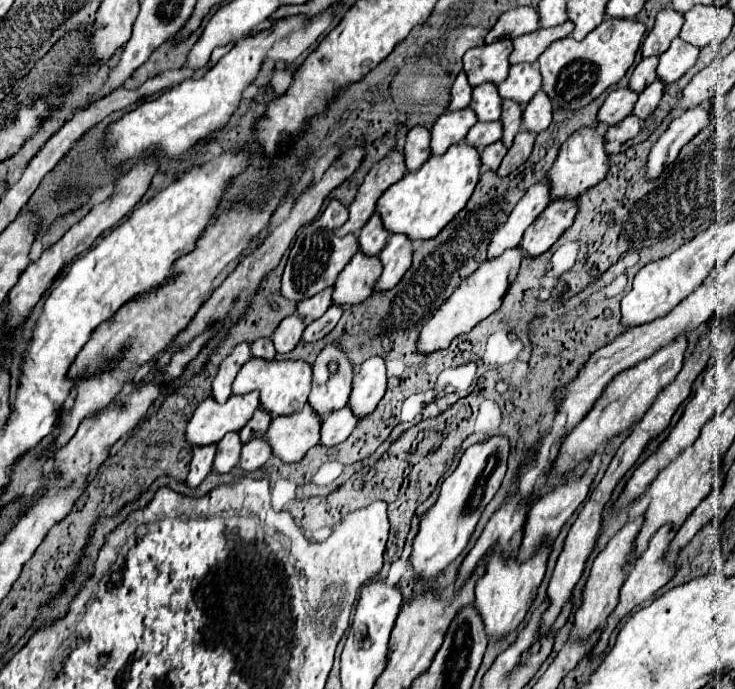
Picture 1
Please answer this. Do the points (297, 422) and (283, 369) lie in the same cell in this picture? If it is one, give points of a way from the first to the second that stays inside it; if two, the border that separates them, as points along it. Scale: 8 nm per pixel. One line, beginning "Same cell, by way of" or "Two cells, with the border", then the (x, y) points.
Two cells, with the border (273, 417), (279, 417), (280, 415), (291, 415), (292, 413), (301, 411), (307, 404)

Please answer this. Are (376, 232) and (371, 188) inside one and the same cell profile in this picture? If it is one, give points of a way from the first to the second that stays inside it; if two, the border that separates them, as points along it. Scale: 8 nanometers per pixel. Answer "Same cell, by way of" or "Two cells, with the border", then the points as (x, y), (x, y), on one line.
Two cells, with the border (357, 234), (364, 228), (364, 225), (368, 223), (370, 217), (372, 217), (372, 215), (376, 212)

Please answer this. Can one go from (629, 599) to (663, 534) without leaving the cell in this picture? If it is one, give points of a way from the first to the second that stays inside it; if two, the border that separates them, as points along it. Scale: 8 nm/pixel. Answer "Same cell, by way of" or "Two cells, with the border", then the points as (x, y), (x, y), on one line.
Same cell, by way of (629, 591)

